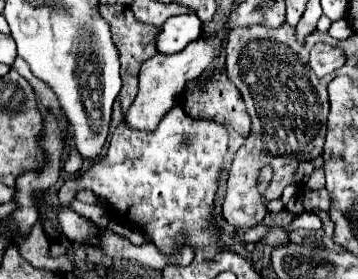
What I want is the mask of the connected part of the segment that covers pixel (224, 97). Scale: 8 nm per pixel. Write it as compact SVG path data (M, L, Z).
M225 70L215 72L205 90L199 88L197 80L189 82L183 94L183 108L193 118L215 118L217 122L231 126L237 134L245 138L249 136L251 120L247 108L237 86L227 78Z

